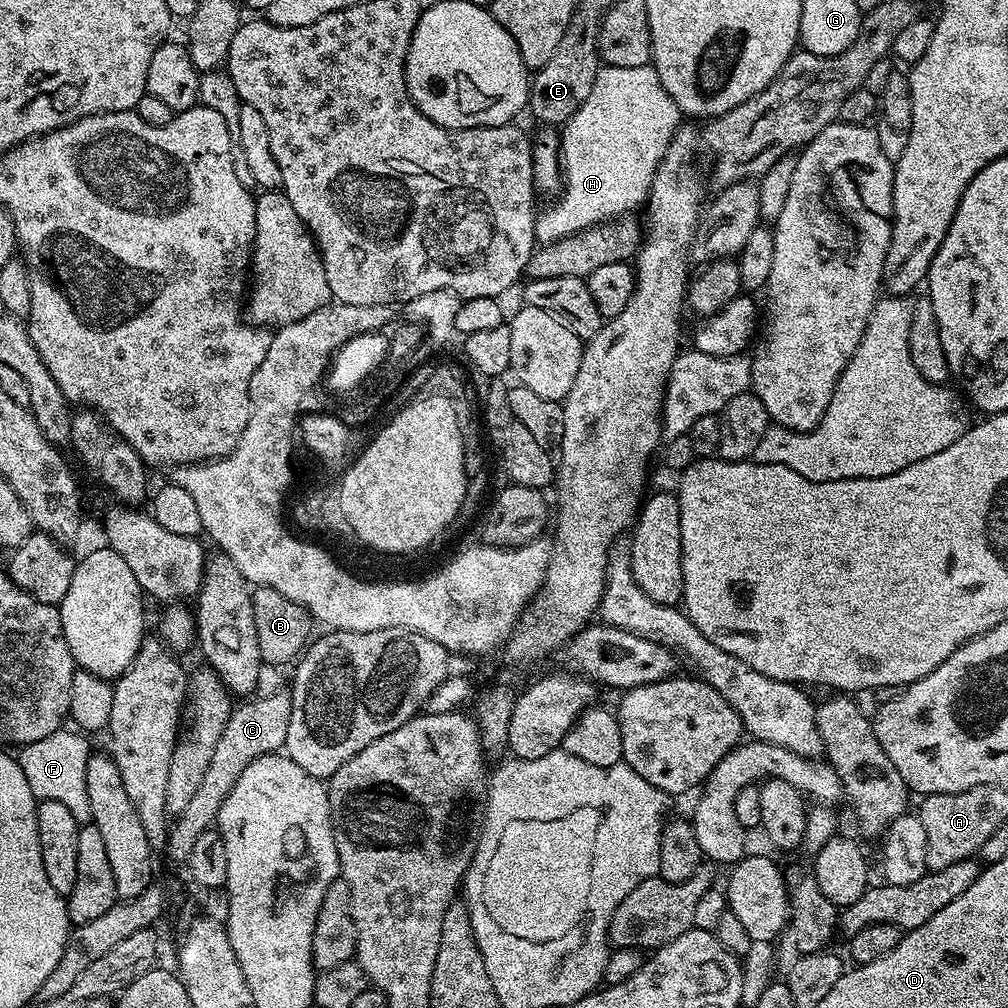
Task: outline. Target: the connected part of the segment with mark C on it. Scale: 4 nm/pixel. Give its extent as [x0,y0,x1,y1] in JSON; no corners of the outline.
[167,690,292,866]

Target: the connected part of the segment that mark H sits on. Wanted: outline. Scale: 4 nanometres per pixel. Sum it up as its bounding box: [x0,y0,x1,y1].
[536,63,682,245]

